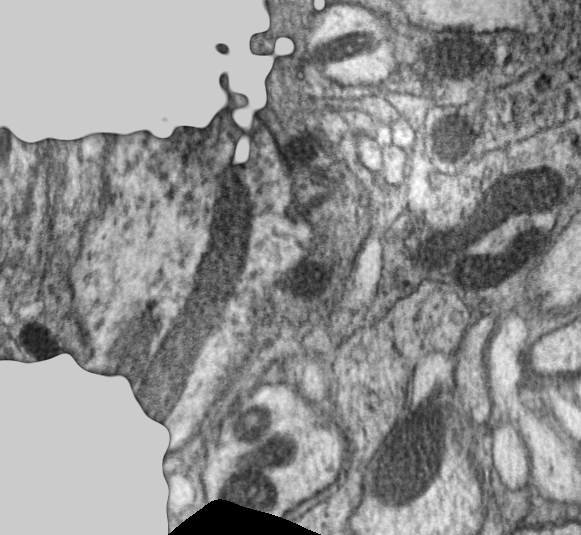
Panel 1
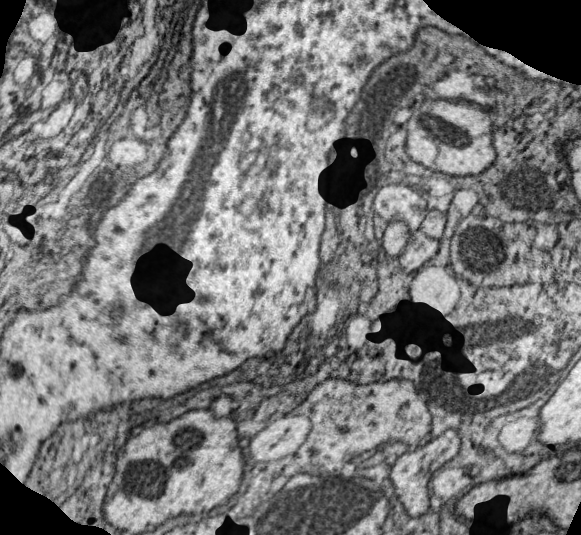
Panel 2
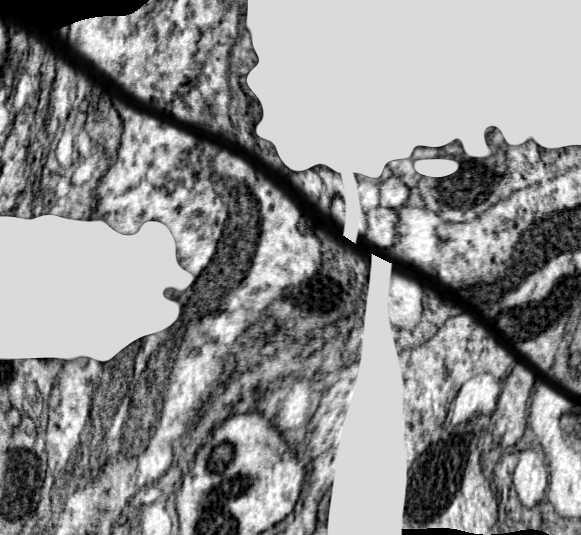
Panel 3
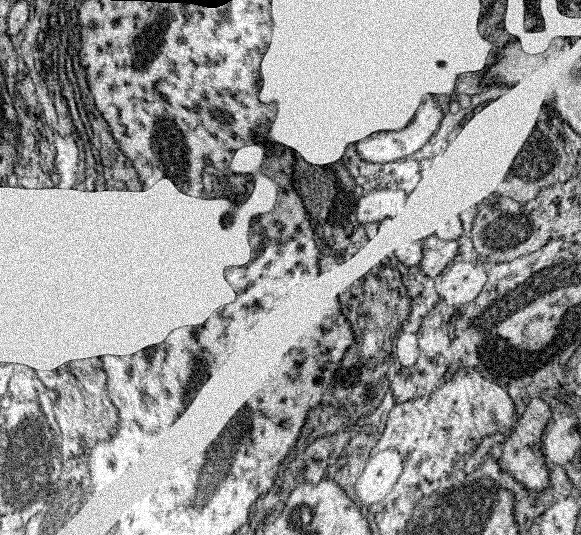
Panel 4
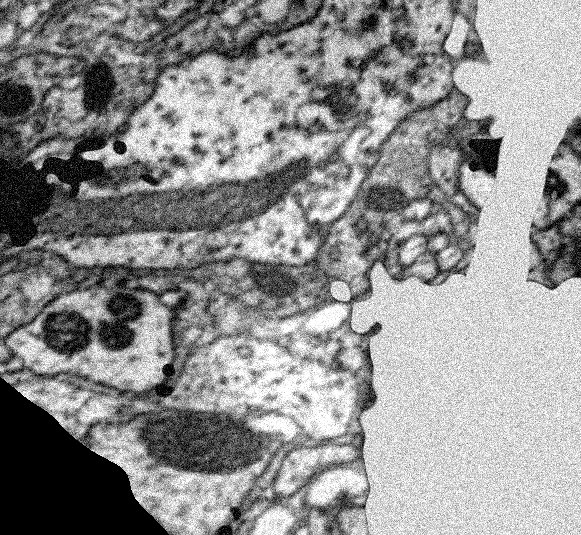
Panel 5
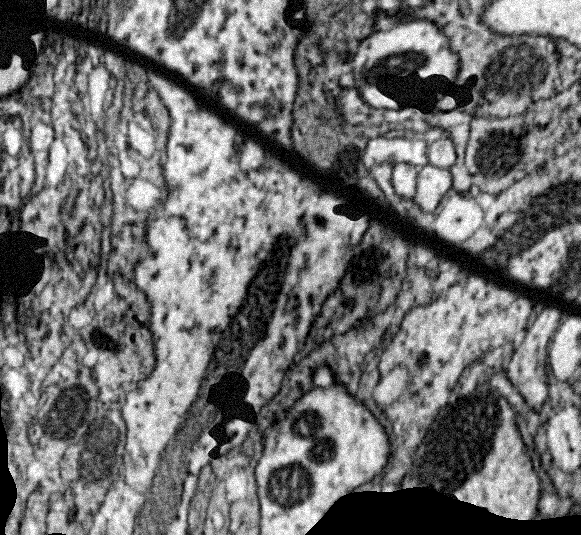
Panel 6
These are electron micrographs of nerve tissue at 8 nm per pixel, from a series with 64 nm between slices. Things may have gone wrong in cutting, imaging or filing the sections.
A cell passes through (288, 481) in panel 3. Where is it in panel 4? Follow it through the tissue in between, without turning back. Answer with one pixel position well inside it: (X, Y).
(318, 534)

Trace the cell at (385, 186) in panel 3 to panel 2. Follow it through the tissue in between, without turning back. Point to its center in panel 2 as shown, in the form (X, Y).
(434, 224)

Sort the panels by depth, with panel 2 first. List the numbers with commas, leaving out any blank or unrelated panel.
2, 4, 6, 5, 1, 3

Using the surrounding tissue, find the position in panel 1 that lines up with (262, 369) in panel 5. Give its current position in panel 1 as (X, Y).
(378, 351)

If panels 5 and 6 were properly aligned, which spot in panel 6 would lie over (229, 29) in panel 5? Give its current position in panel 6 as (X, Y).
(133, 188)

